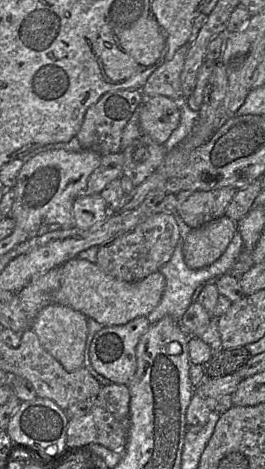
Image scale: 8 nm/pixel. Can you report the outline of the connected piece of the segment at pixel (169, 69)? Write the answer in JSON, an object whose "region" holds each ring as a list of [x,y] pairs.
{"region":[[[189,41],[182,45],[169,61],[159,66],[148,77],[141,89],[144,98],[163,95],[173,100],[182,100],[180,74],[190,46]]]}

